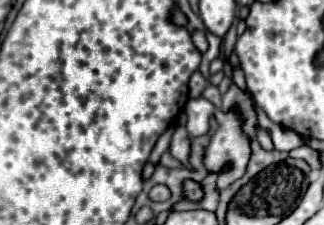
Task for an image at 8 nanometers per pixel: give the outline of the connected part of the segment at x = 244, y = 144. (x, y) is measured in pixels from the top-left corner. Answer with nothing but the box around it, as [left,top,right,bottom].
[205,111,251,187]

